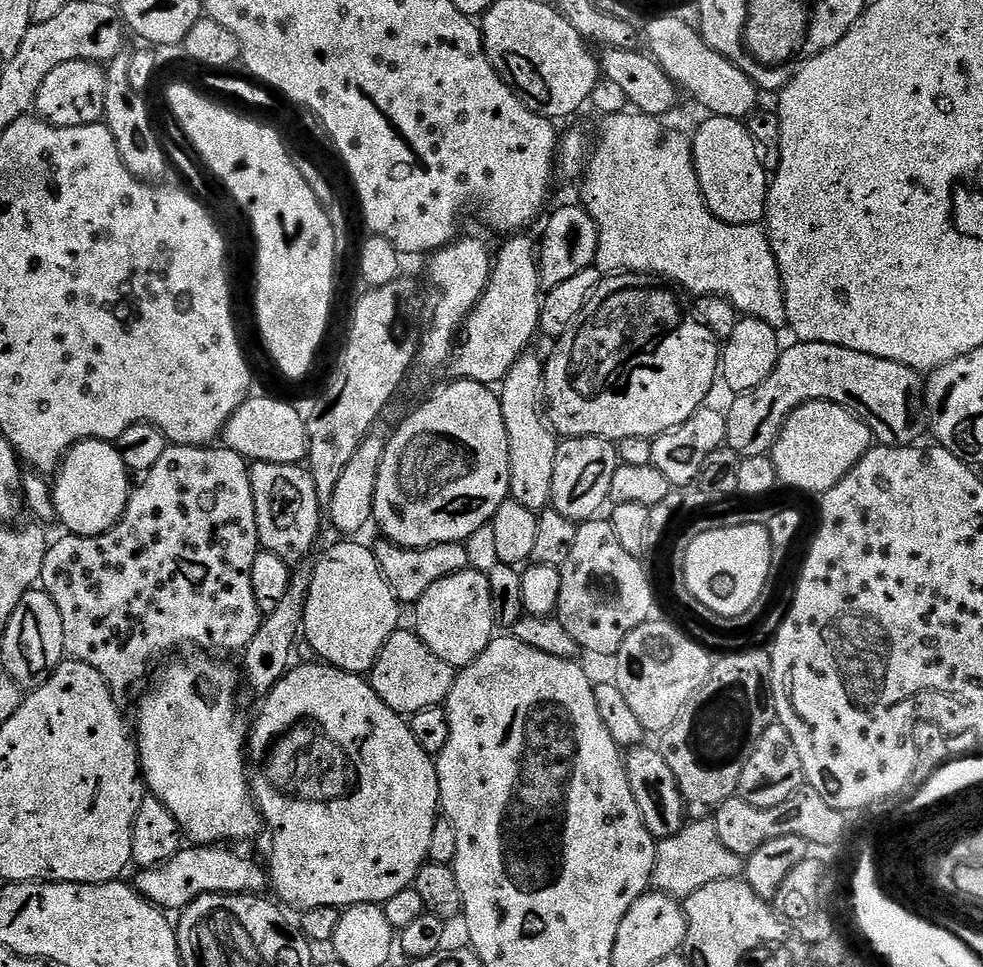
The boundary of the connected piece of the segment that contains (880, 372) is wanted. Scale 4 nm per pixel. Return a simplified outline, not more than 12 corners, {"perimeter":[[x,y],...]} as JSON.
{"perimeter":[[792,342],[727,409],[726,444],[766,456],[795,408],[848,408],[881,445],[930,424],[914,368]]}

